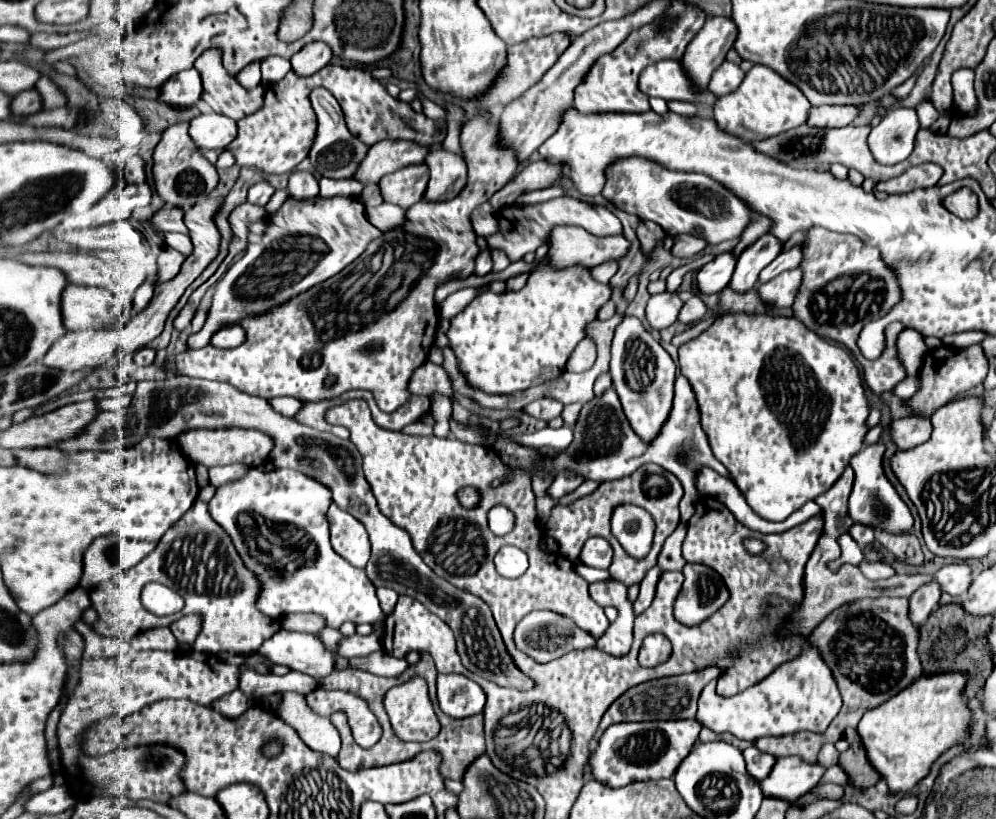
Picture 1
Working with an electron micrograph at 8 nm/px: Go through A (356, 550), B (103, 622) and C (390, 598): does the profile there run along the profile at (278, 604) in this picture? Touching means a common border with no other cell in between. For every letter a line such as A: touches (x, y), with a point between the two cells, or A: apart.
A: touches (331, 543)
B: touches (243, 564)
C: touches (379, 603)

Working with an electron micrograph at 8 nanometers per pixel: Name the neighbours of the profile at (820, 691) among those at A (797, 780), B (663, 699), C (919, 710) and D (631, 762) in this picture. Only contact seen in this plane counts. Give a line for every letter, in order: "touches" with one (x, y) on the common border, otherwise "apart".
A: apart
B: touches (700, 694)
C: apart
D: touches (698, 723)

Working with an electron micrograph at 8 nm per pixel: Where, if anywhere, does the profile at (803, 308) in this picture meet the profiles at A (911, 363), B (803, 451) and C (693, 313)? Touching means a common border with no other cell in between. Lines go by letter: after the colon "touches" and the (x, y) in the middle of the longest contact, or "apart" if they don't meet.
A: touches (896, 353)
B: touches (858, 365)
C: apart

